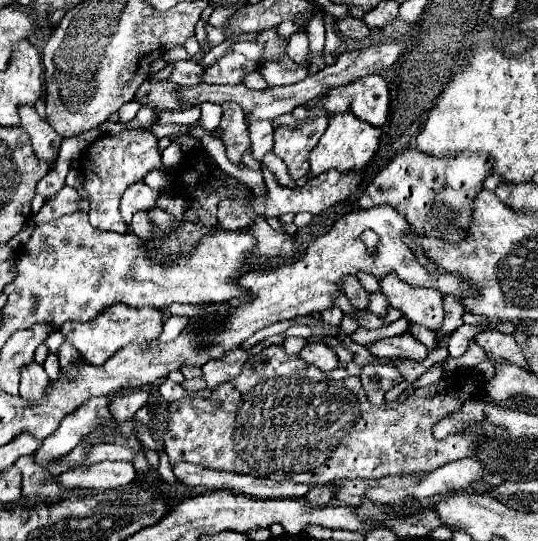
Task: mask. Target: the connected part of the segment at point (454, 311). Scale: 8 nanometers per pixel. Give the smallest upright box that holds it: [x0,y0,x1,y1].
[436,296,464,338]

